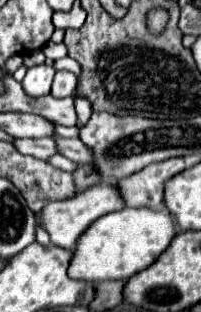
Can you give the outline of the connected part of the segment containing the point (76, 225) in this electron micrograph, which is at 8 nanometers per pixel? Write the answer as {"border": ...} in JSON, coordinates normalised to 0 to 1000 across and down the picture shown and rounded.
{"border":[[[502,587],[502,593],[463,593],[403,619],[373,619],[363,631],[323,638],[323,644],[254,644],[224,657],[224,670],[204,676],[204,715],[234,734],[234,747],[254,753],[254,779],[294,785],[313,798],[363,798],[383,785],[383,766],[403,760],[403,747],[493,696],[562,683],[562,676],[602,676],[622,663],[622,644],[602,631],[602,619],[582,612],[572,593],[552,587]]]}

